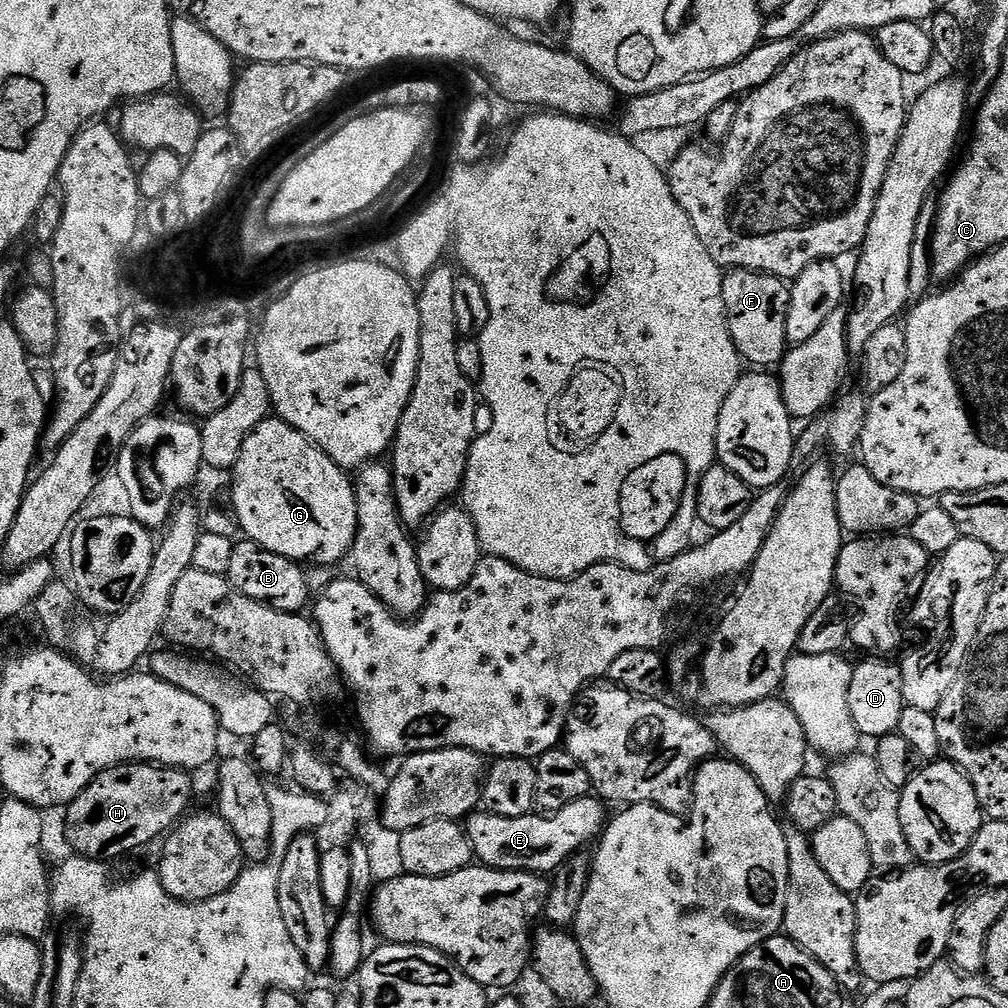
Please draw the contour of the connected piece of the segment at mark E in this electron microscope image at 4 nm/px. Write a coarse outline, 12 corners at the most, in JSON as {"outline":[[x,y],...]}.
{"outline":[[589,794],[561,812],[466,820],[475,859],[551,874],[606,827]]}

